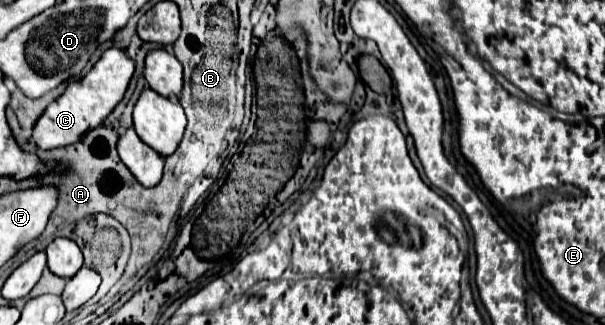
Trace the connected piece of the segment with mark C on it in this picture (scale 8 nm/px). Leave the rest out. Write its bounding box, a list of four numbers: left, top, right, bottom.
[33,47,135,149]

